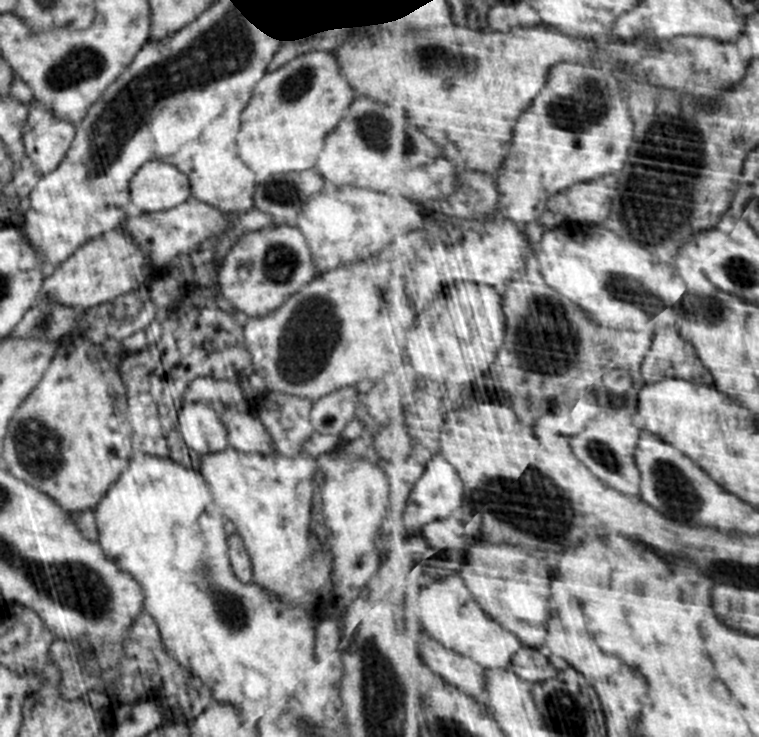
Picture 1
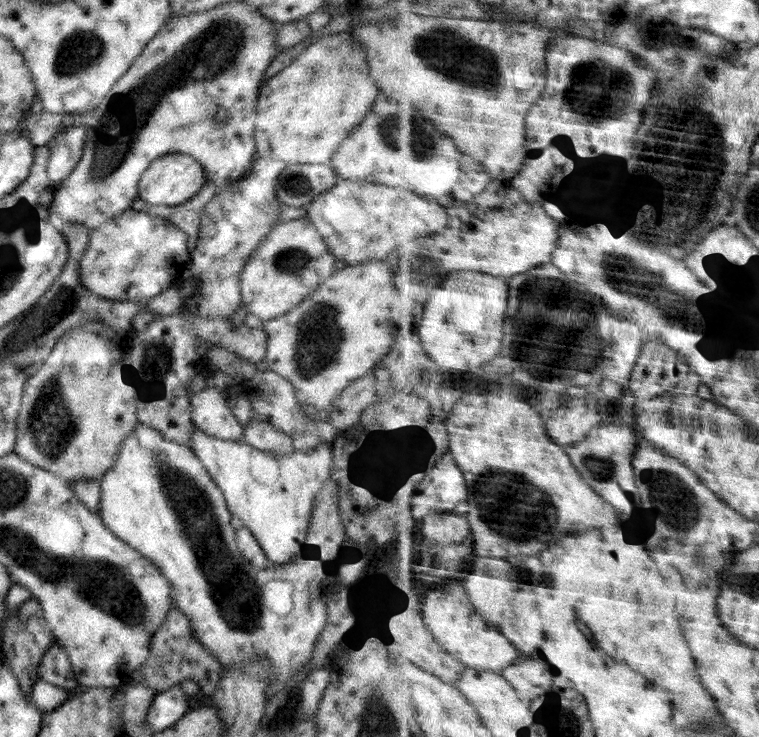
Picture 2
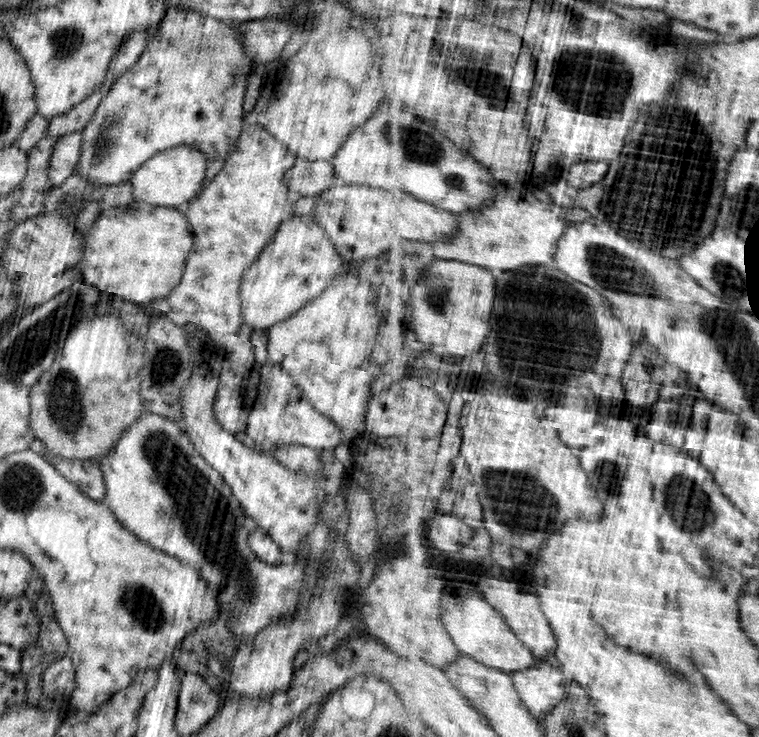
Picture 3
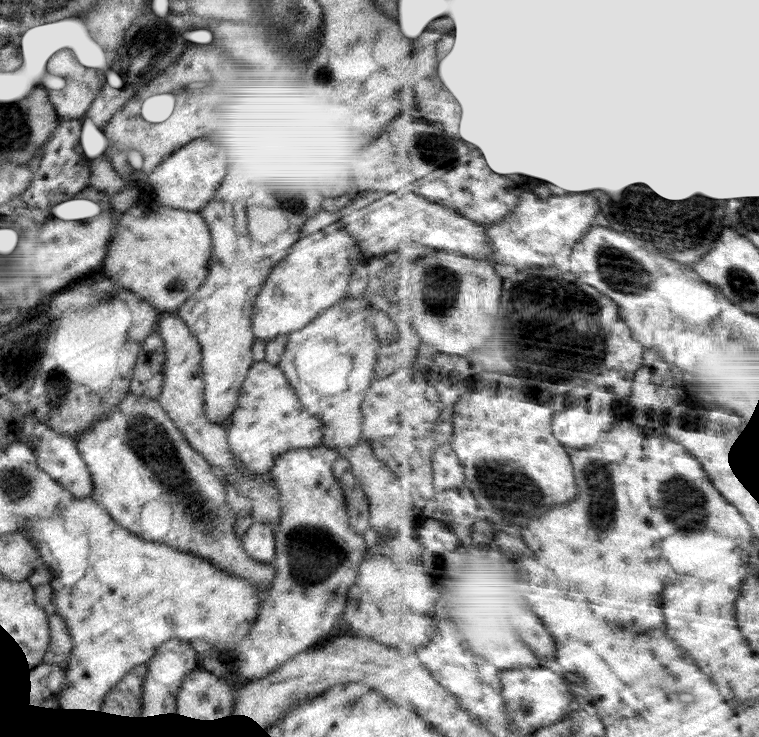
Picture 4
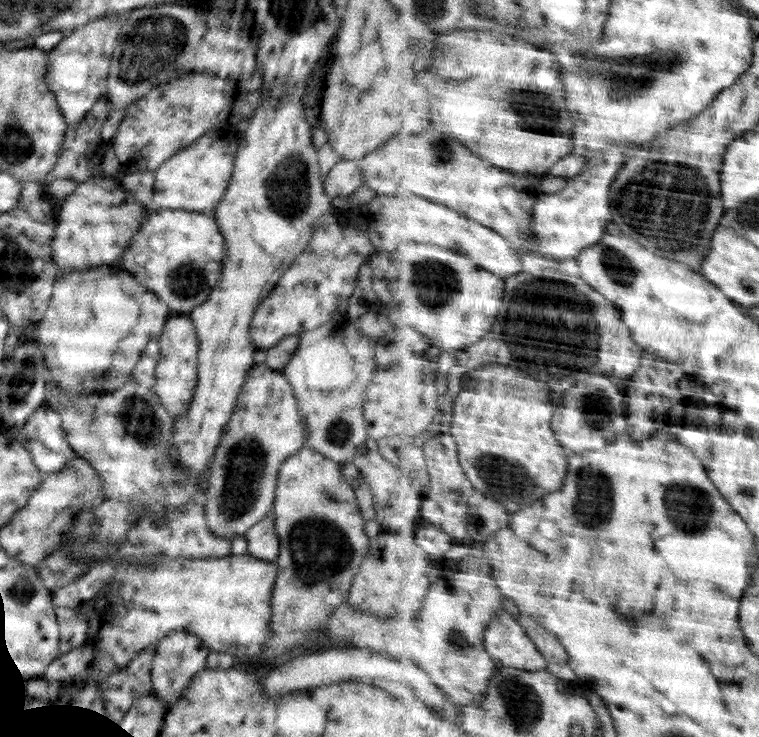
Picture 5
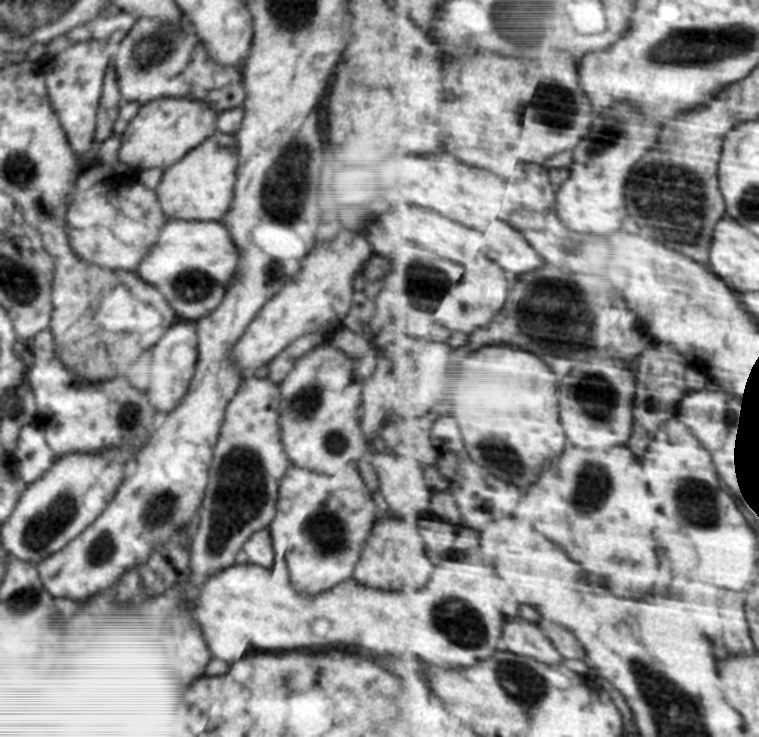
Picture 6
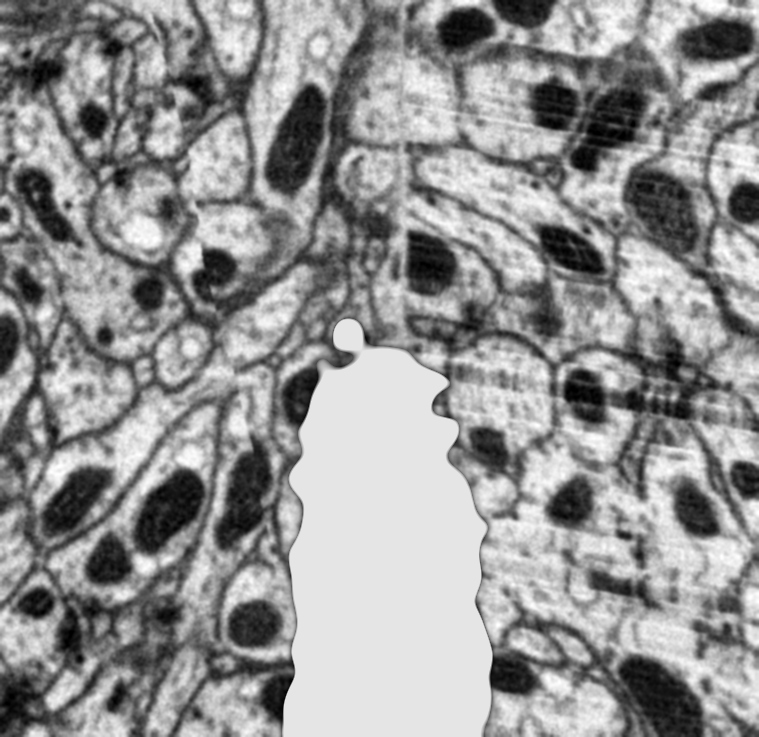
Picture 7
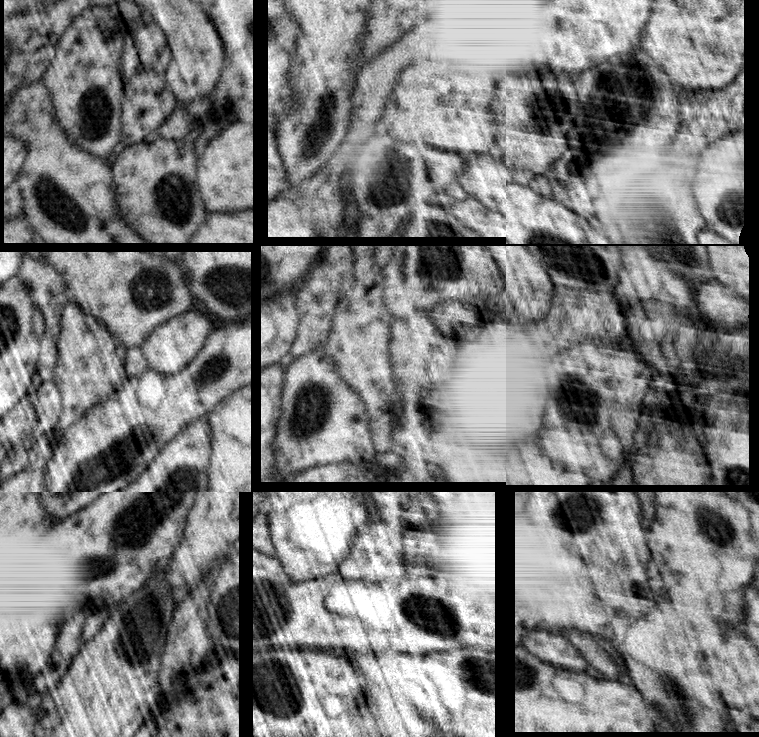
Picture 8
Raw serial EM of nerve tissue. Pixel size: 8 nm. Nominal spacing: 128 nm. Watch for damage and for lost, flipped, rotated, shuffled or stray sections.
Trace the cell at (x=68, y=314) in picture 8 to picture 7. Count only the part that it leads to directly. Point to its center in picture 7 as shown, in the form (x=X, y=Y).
(x=87, y=394)

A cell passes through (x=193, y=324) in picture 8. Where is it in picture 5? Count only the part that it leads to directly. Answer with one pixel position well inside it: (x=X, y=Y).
(x=176, y=378)

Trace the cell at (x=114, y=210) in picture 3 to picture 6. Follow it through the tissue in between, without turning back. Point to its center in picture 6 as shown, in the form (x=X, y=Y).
(x=193, y=261)

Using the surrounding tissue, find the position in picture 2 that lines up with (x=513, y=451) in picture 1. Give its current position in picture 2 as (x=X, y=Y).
(x=520, y=444)

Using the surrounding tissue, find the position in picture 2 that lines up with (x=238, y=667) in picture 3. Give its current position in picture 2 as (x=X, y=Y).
(x=229, y=665)

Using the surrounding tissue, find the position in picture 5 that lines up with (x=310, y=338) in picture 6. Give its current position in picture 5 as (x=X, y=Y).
(x=315, y=329)

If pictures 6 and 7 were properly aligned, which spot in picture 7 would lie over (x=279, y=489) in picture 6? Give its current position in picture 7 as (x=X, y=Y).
(x=282, y=471)

